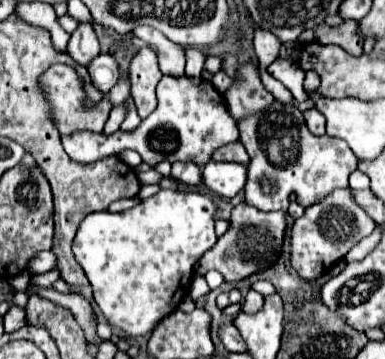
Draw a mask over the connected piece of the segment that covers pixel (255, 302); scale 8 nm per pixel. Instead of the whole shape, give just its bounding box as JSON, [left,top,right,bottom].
[242,292,264,314]

